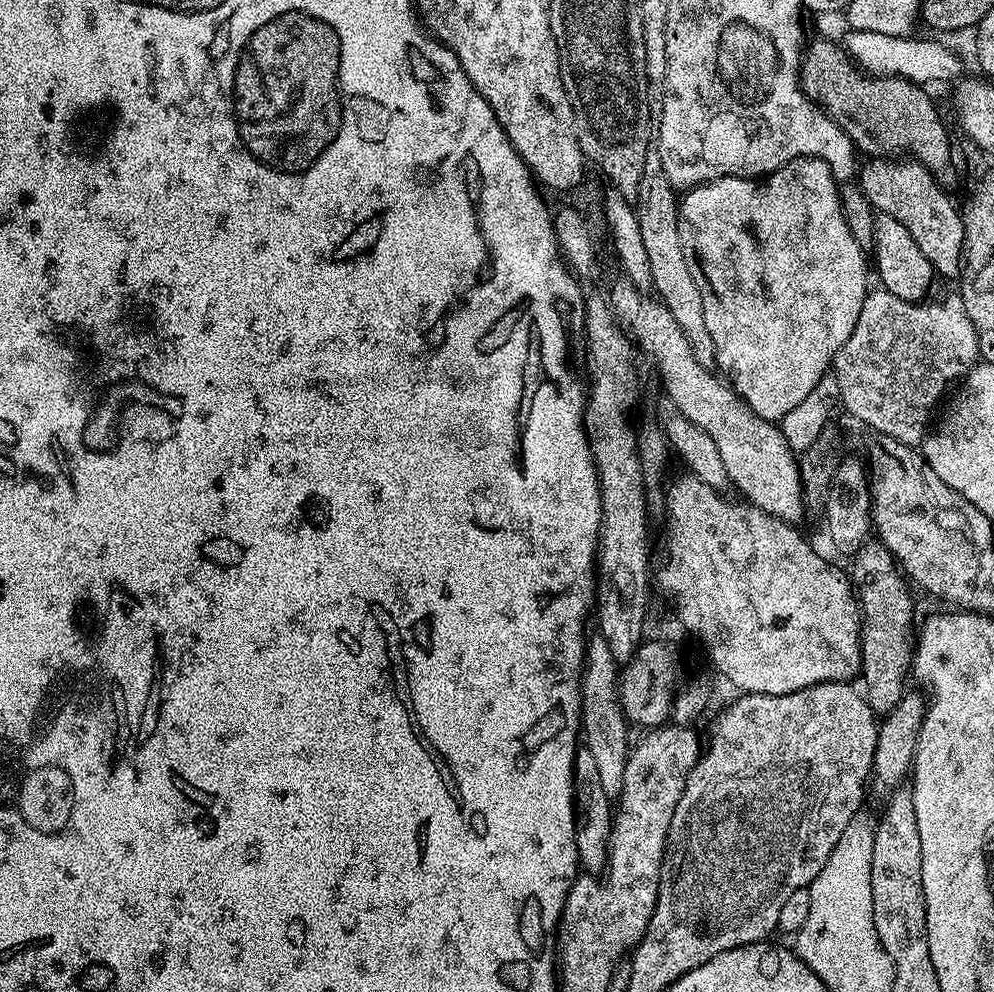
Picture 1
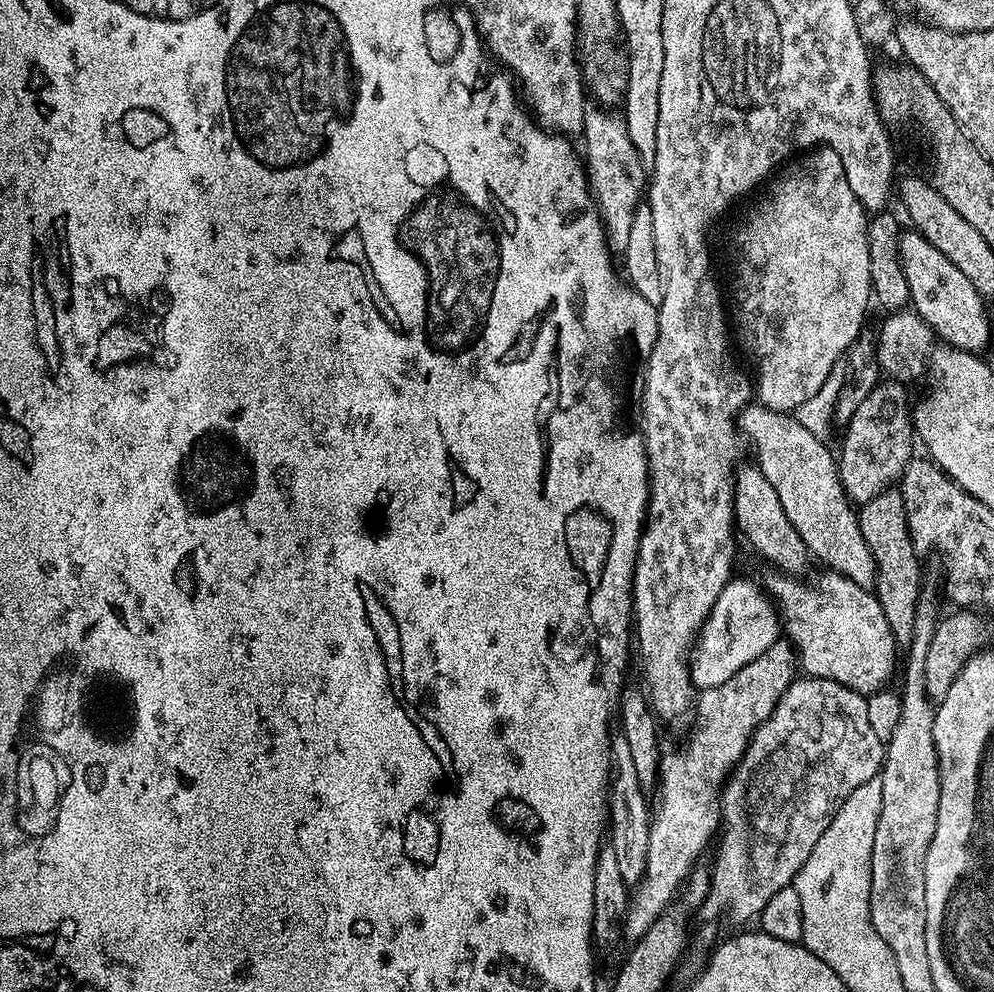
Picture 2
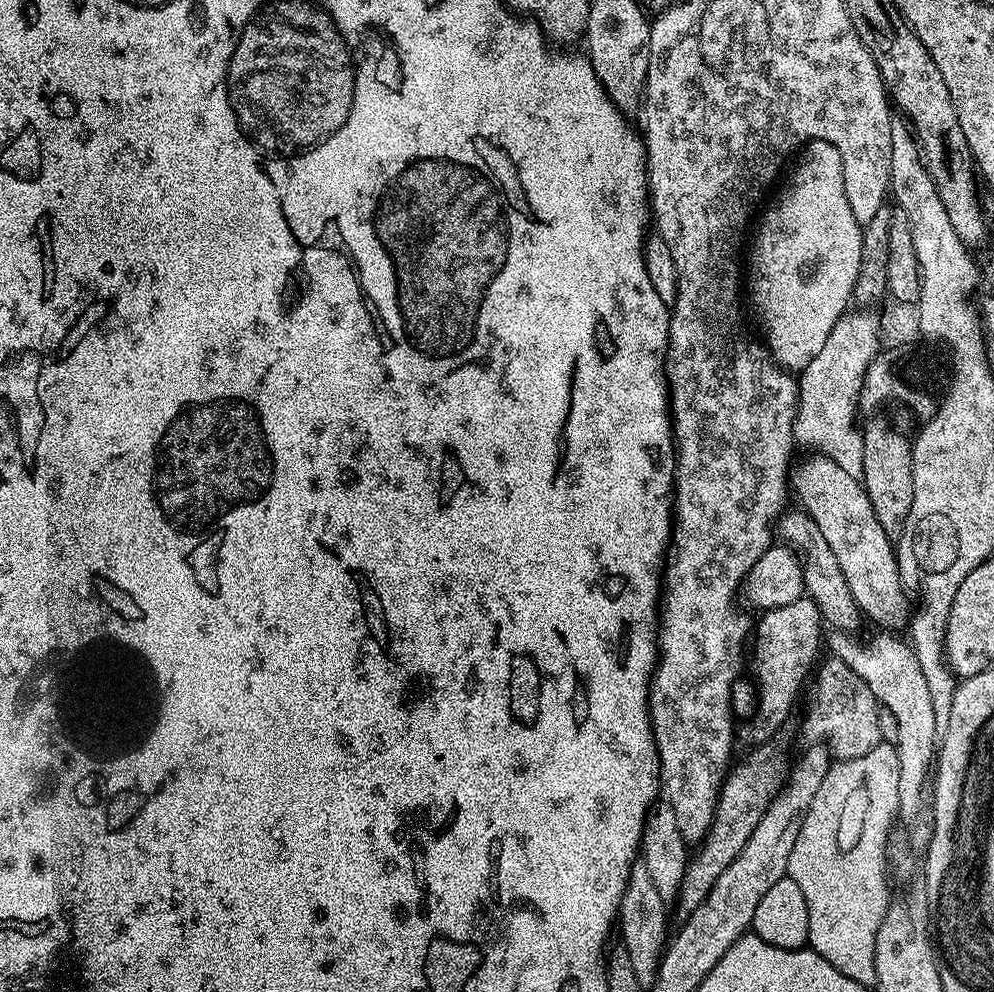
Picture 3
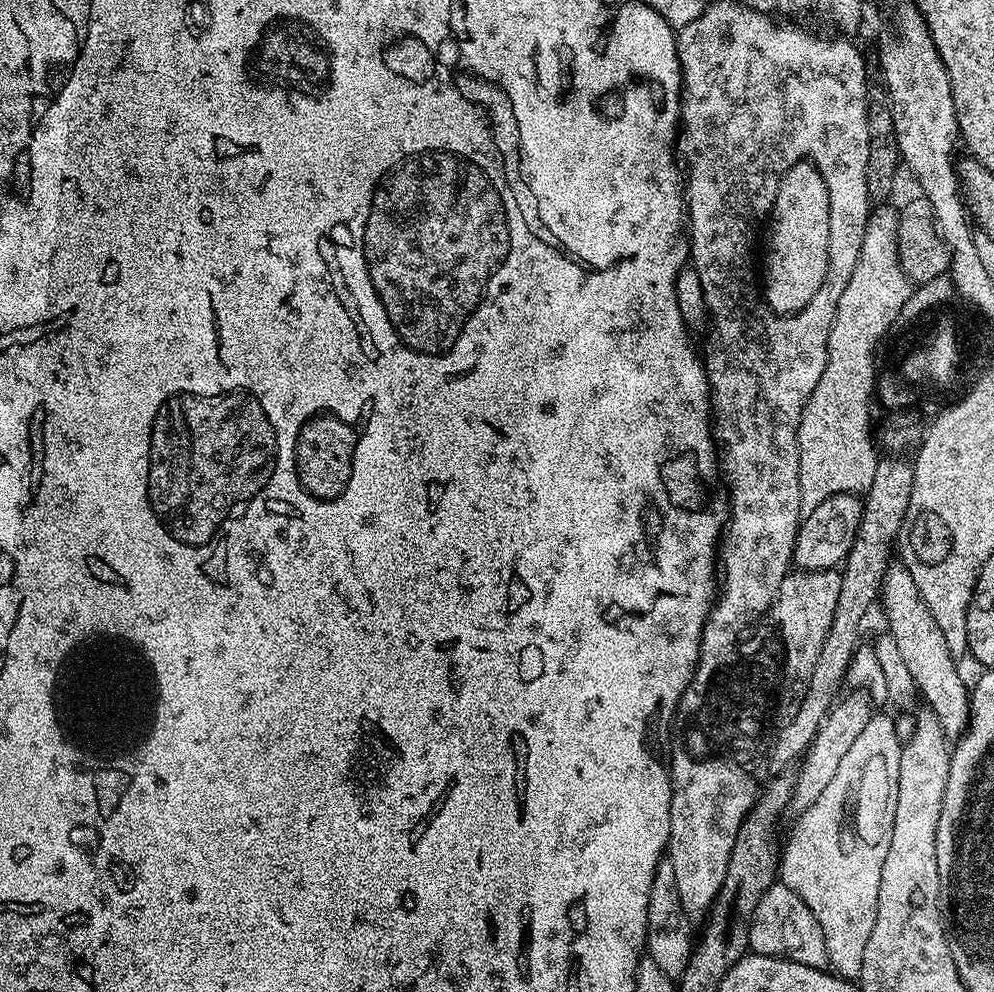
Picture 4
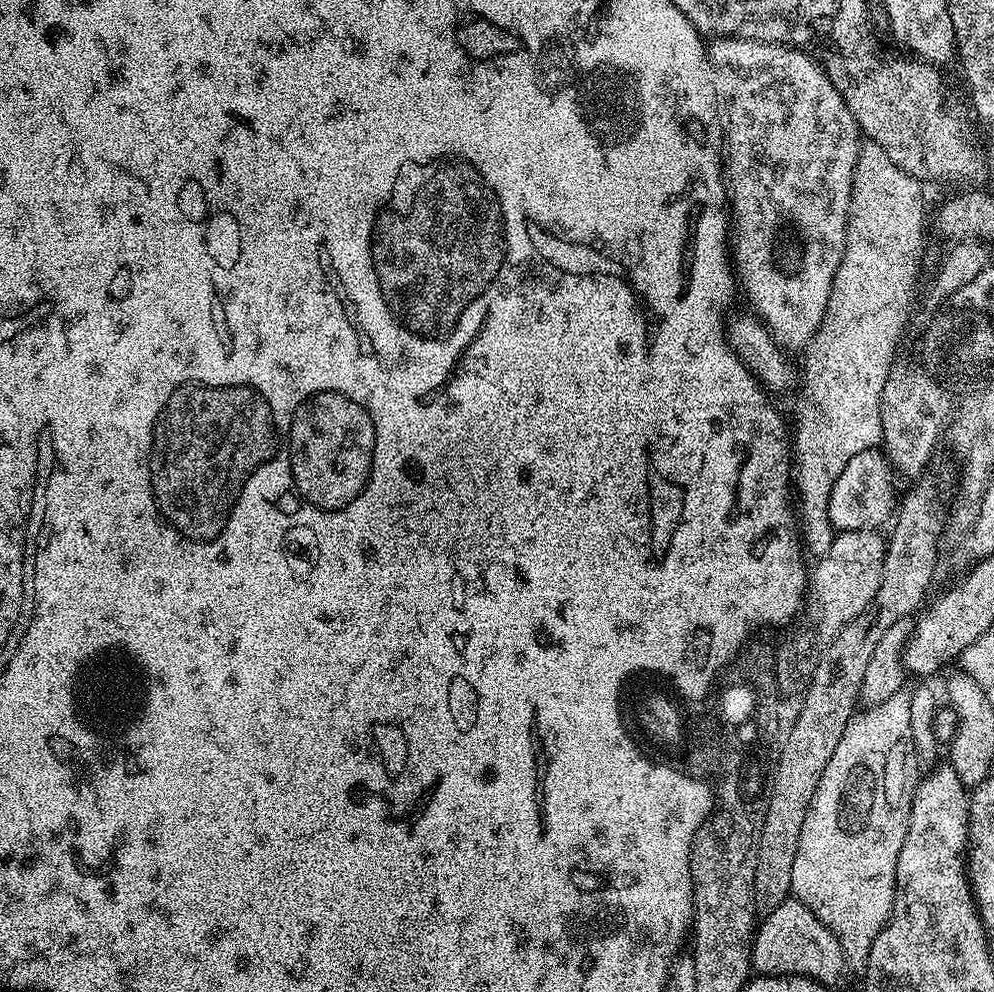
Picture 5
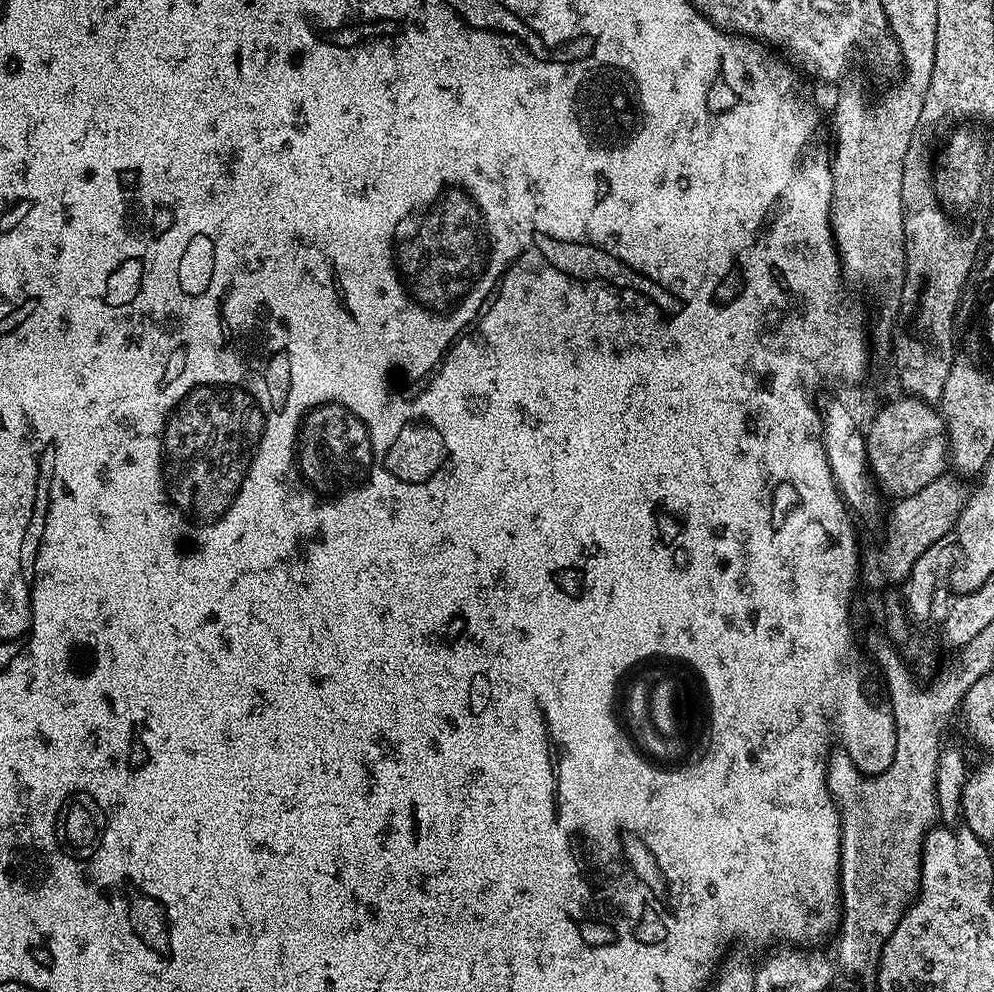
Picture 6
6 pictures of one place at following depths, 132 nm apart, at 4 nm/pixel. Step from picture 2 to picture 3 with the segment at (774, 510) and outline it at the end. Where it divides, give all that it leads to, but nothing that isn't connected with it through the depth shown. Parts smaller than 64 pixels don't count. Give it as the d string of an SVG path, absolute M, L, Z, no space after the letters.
M802 510L787 511L778 521L778 532L783 536L783 541L791 541L794 538L795 547L799 550L802 565L802 578L807 597L818 605L821 619L833 627L833 631L854 634L864 623L864 615L854 602L854 596L850 593L850 588L843 577L842 568L838 563L838 558L834 555L834 550L826 543L817 523L814 522L806 512Z

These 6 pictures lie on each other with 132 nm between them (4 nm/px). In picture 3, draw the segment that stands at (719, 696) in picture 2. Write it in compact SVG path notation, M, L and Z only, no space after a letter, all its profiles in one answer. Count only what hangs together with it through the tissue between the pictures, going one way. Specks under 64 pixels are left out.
M809 598L771 608L761 616L764 617L756 628L756 657L752 660L752 668L756 671L756 688L760 691L760 709L752 720L752 736L756 742L768 742L787 722L788 711L795 706L808 671L810 676L817 663L820 644L822 648L822 619L818 605Z

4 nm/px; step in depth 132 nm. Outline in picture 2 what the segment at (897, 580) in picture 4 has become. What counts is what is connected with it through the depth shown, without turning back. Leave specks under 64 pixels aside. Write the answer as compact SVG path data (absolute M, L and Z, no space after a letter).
M759 402L749 403L748 407L741 410L738 417L738 427L756 451L754 464L760 468L767 482L774 486L782 507L790 522L794 524L795 530L801 535L805 546L813 557L816 556L824 563L825 569L842 574L850 578L850 582L858 582L858 586L871 589L876 582L876 564L871 550L866 544L859 528L859 515L844 487L840 481L840 469L837 457L827 448L825 441L819 436L810 434L802 422L798 422L795 415L786 412L775 412L765 408Z

